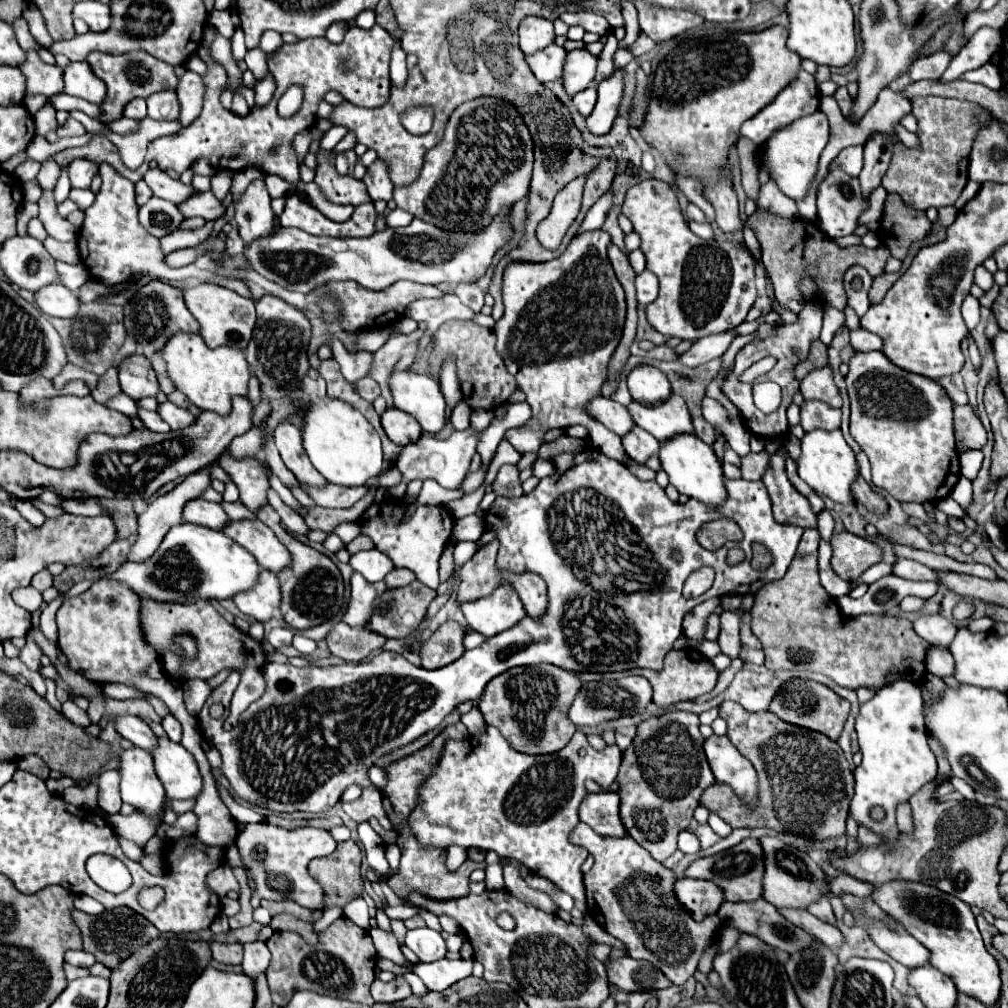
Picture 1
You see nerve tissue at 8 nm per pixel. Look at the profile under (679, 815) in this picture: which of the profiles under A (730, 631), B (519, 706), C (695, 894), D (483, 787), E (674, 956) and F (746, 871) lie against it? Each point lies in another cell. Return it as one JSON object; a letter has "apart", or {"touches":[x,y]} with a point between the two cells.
{"A":"apart","B":"apart","C":"apart","D":{"touches":[619,767]},"E":{"touches":[644,849]},"F":"apart"}

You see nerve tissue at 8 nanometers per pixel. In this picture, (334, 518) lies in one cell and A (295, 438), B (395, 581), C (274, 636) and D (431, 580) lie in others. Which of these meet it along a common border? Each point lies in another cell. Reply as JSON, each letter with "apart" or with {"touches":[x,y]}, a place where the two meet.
{"A":"apart","B":"apart","C":"apart","D":{"touches":[364,511]}}

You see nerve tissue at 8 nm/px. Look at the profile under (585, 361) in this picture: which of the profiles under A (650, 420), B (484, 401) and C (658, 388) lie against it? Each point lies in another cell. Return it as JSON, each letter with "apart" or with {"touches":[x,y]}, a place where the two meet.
{"A":"apart","B":{"touches":[502,360]},"C":"apart"}

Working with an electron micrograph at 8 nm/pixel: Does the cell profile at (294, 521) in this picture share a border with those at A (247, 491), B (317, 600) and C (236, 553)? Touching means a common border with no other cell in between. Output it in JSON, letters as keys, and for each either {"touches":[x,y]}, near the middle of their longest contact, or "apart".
{"A":{"touches":[267,496]},"B":{"touches":[280,522]},"C":"apart"}

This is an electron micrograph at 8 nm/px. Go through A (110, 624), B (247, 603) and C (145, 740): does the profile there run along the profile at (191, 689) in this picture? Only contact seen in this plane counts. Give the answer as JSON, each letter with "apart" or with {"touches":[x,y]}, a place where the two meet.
{"A":{"touches":[184,702]},"B":"apart","C":"apart"}

